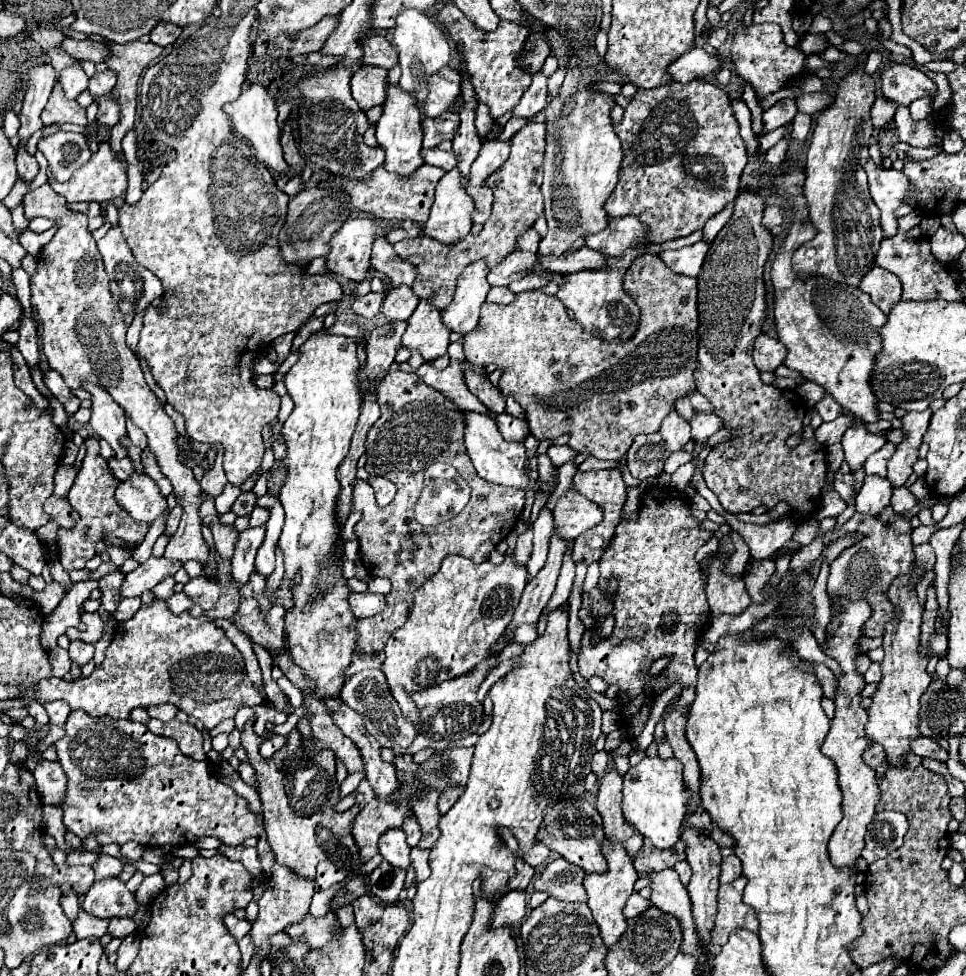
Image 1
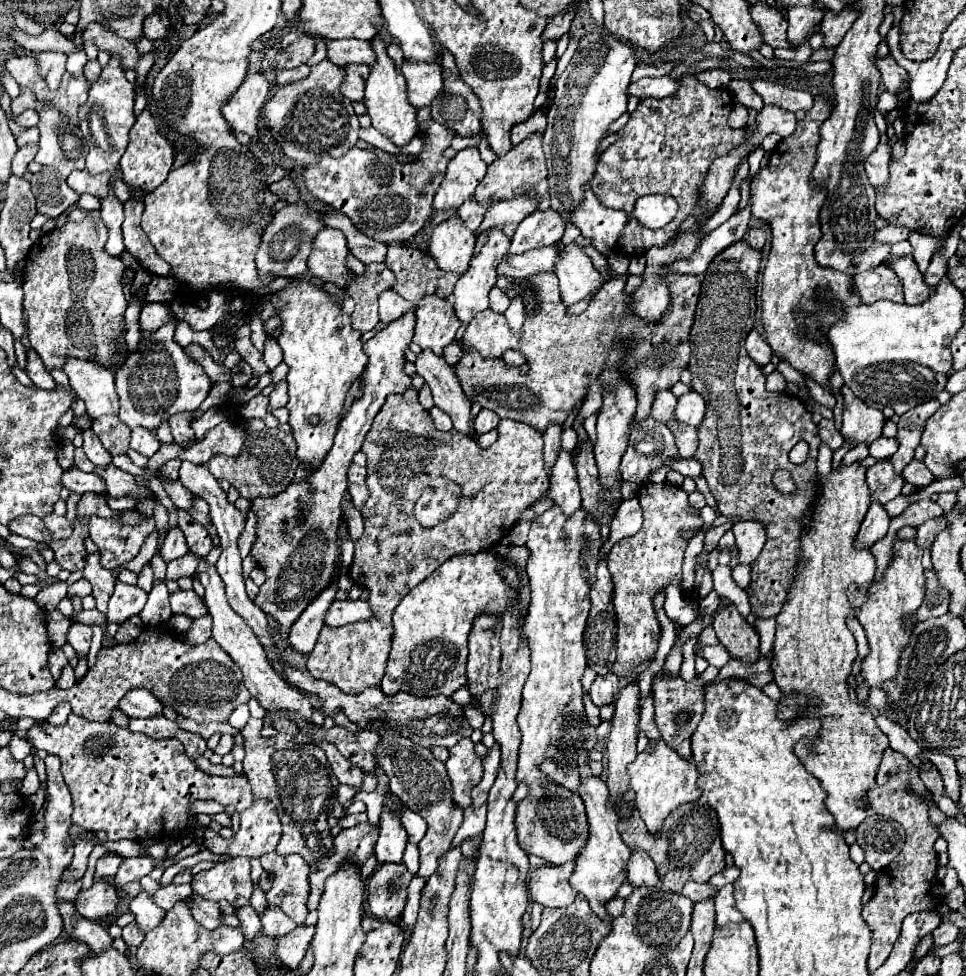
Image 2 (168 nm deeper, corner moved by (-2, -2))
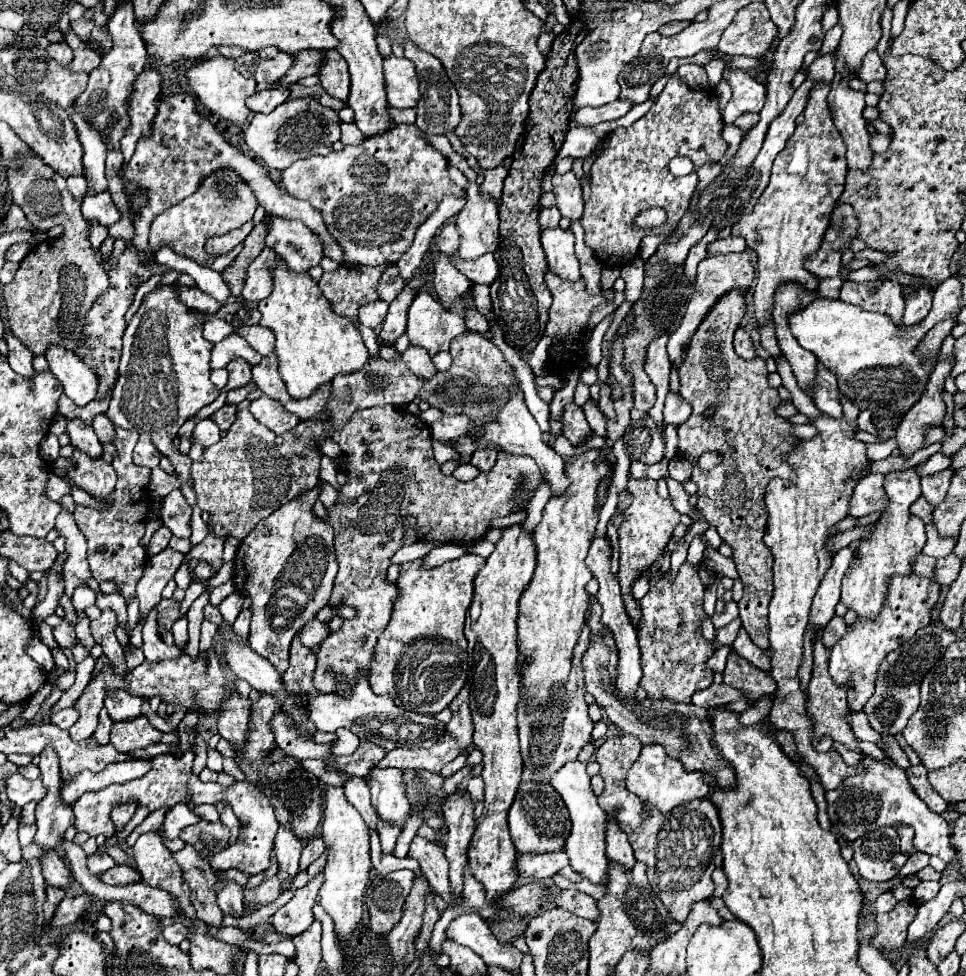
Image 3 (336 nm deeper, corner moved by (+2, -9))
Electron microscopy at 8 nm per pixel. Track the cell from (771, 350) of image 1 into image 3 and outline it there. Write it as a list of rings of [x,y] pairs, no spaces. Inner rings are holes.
[[[739,328],[739,330],[735,332],[733,348],[735,348],[735,352],[737,352],[743,360],[753,360],[753,358],[755,358],[755,346],[753,346],[749,334],[747,334],[743,328]]]

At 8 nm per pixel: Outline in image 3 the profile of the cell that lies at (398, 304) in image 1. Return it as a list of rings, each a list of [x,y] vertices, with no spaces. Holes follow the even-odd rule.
[[[375,300],[371,304],[365,304],[359,308],[359,324],[369,326],[369,328],[377,328],[383,324],[385,316],[387,316],[387,308],[389,304],[383,300]]]

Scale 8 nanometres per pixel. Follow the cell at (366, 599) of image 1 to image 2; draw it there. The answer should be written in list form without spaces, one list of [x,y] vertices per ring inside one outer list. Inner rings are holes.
[[[333,601],[325,613],[327,627],[343,627],[347,623],[363,621],[371,613],[367,601]]]

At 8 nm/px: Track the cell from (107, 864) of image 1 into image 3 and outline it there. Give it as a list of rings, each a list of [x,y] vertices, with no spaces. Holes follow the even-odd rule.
[[[93,854],[93,856],[89,856],[87,866],[89,866],[89,870],[91,870],[95,876],[99,876],[99,874],[103,874],[107,868],[113,868],[113,866],[115,866],[115,860],[113,860],[109,854]]]

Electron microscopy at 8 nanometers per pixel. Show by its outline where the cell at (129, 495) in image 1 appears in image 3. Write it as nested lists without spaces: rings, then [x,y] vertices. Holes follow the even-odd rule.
[[[77,450],[73,452],[71,460],[75,464],[71,468],[71,480],[79,488],[83,488],[85,492],[99,496],[99,498],[111,496],[111,492],[115,490],[115,484],[117,484],[117,474],[111,468],[111,464],[99,462],[99,458],[93,460],[87,454],[77,452]]]

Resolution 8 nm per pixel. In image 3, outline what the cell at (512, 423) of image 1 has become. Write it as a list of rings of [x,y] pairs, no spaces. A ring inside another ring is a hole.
[[[471,462],[457,466],[455,472],[453,472],[453,476],[459,478],[459,480],[471,480],[471,478],[475,478],[477,474],[479,474],[479,470],[477,470],[477,466],[473,466]]]

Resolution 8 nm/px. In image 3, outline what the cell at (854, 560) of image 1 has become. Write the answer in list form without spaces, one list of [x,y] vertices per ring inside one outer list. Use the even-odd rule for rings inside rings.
[[[923,496],[911,508],[919,508],[919,518],[925,520],[925,524],[931,524],[933,522],[933,506]]]

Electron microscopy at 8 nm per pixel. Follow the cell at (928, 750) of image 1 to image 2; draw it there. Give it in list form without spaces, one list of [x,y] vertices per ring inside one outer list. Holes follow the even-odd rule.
[[[881,715],[875,717],[875,723],[887,735],[891,749],[895,749],[897,753],[903,753],[907,759],[921,755],[921,747],[909,737],[909,733],[903,727],[899,727],[897,723],[893,723],[893,721],[889,721],[887,717],[881,717]]]

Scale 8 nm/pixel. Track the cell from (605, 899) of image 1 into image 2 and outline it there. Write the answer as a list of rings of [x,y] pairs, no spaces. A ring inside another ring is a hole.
[[[583,777],[579,783],[579,789],[577,789],[577,795],[585,803],[589,837],[587,837],[585,847],[581,849],[581,853],[575,859],[575,871],[571,873],[569,883],[575,891],[585,895],[585,899],[589,901],[595,915],[611,921],[611,917],[605,911],[605,903],[607,903],[607,899],[615,897],[617,889],[623,885],[623,881],[627,881],[627,861],[629,861],[631,851],[623,843],[623,839],[619,837],[619,831],[617,831],[619,813],[607,805],[607,799],[609,799],[607,785],[597,777]]]

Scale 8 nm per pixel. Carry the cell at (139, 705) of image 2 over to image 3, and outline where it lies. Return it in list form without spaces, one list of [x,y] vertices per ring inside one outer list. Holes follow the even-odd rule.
[[[111,690],[105,698],[105,708],[113,722],[123,722],[141,716],[143,702],[143,696],[131,696],[125,690]]]

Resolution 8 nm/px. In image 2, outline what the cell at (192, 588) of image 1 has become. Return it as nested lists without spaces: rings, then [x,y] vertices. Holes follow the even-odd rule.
[[[175,591],[171,595],[171,609],[175,615],[187,615],[191,619],[203,617],[207,613],[205,603],[195,595],[195,591]]]

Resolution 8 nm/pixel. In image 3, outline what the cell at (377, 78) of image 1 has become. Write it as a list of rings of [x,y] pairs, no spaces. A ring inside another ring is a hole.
[[[337,50],[325,52],[325,64],[321,66],[319,78],[321,78],[321,86],[325,88],[325,92],[329,96],[333,96],[341,102],[347,102],[351,80],[349,80],[349,72],[347,72],[347,62],[339,56]]]

